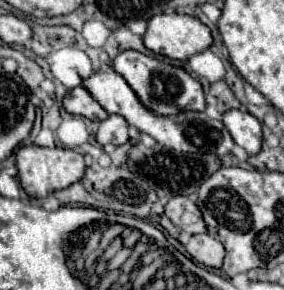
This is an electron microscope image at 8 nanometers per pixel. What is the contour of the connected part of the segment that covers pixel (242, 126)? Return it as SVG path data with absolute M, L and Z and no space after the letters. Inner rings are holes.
M233 109L233 111L227 111L223 115L223 125L227 127L227 131L231 133L233 141L243 147L249 155L257 155L259 149L261 149L261 143L263 143L263 137L261 137L261 123L251 115L251 113L245 113L241 109Z

